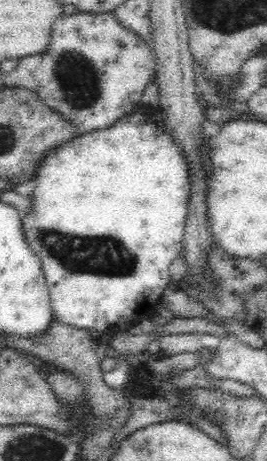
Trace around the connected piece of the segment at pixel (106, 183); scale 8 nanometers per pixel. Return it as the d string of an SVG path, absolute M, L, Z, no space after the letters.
M153 111L151 115L133 113L133 115L123 116L107 129L96 129L75 136L47 152L38 167L38 172L34 175L35 188L31 195L33 205L28 215L22 214L22 230L29 247L42 261L50 293L52 317L60 323L80 329L93 329L97 332L123 331L143 320L148 320L157 312L161 297L171 281L169 266L182 251L182 237L190 196L190 169L181 146L174 140L173 134L166 125L157 121L155 115L159 113L157 111Z

